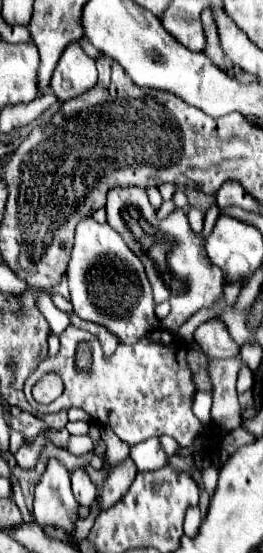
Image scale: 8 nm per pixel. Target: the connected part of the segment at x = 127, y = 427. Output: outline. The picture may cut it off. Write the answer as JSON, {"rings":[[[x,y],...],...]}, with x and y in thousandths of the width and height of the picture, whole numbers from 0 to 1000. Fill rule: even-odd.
{"rings":[[[255,590],[232,604],[232,633],[217,644],[179,644],[110,680],[95,691],[95,716],[110,731],[156,749],[224,745],[232,738],[308,738],[354,752],[369,767],[422,770],[422,778],[490,807],[529,803],[574,788],[635,785],[658,788],[681,807],[719,810],[749,788],[787,788],[787,774],[757,767],[726,741],[741,694],[726,687],[703,640],[703,618],[643,597],[605,593],[536,611],[521,622],[445,626],[445,637],[422,647],[392,647],[376,615],[354,604],[285,590]],[[308,618],[338,622],[346,629],[354,658],[338,669],[300,669],[285,662],[293,622]],[[179,673],[217,673],[247,691],[247,705],[194,731],[141,731],[118,716],[118,702]]]}

